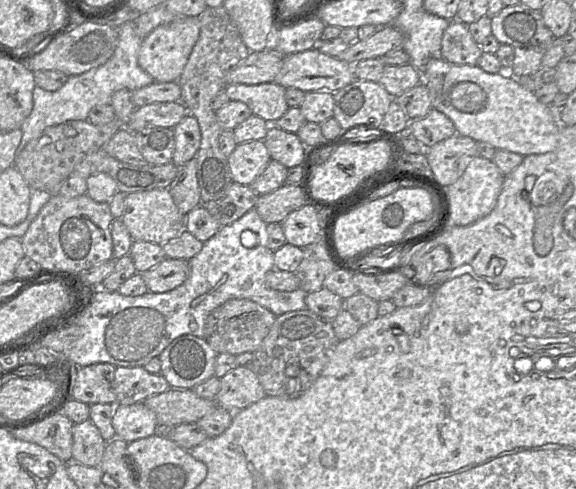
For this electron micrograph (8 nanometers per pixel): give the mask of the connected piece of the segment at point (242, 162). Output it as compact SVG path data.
M263 140L238 144L228 157L233 182L250 186L271 161Z

